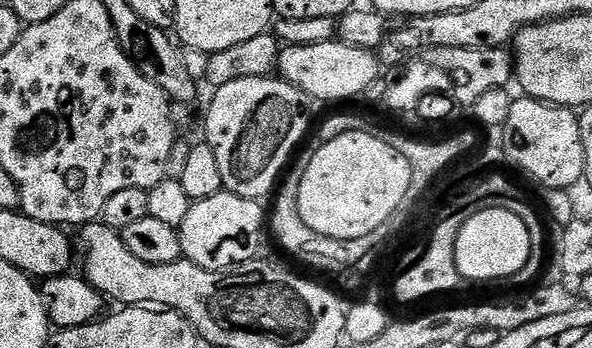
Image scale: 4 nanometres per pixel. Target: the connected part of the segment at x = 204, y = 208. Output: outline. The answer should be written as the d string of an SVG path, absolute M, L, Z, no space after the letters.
M221 191L211 198L190 203L187 218L180 226L181 255L203 266L208 272L232 273L244 269L261 248L261 235L267 232L267 212L256 200L248 200L233 192Z

